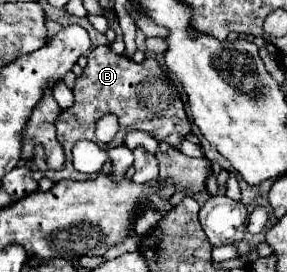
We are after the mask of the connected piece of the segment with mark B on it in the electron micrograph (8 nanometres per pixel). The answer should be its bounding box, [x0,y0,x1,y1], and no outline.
[38,45,192,181]

